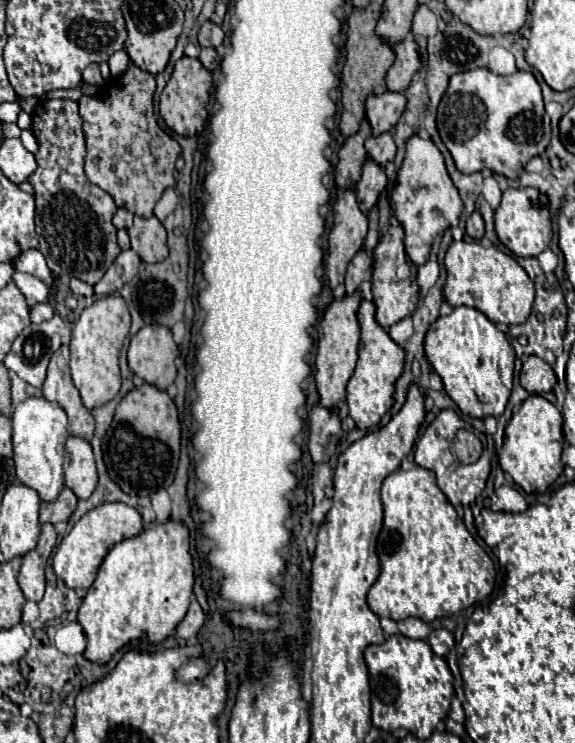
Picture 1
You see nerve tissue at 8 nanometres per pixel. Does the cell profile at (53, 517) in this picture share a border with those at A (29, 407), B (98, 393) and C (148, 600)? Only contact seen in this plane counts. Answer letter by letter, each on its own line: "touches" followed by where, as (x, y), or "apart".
A: touches (55, 498)
B: apart
C: apart

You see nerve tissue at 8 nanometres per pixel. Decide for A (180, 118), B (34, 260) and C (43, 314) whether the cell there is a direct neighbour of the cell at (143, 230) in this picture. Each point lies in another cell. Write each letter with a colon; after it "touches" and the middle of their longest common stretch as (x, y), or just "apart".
A: apart
B: apart
C: apart

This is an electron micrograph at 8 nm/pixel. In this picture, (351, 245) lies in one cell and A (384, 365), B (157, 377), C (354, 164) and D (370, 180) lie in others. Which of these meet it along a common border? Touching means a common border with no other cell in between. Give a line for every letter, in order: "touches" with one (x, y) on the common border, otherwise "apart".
A: apart
B: apart
C: touches (346, 189)
D: touches (358, 204)

